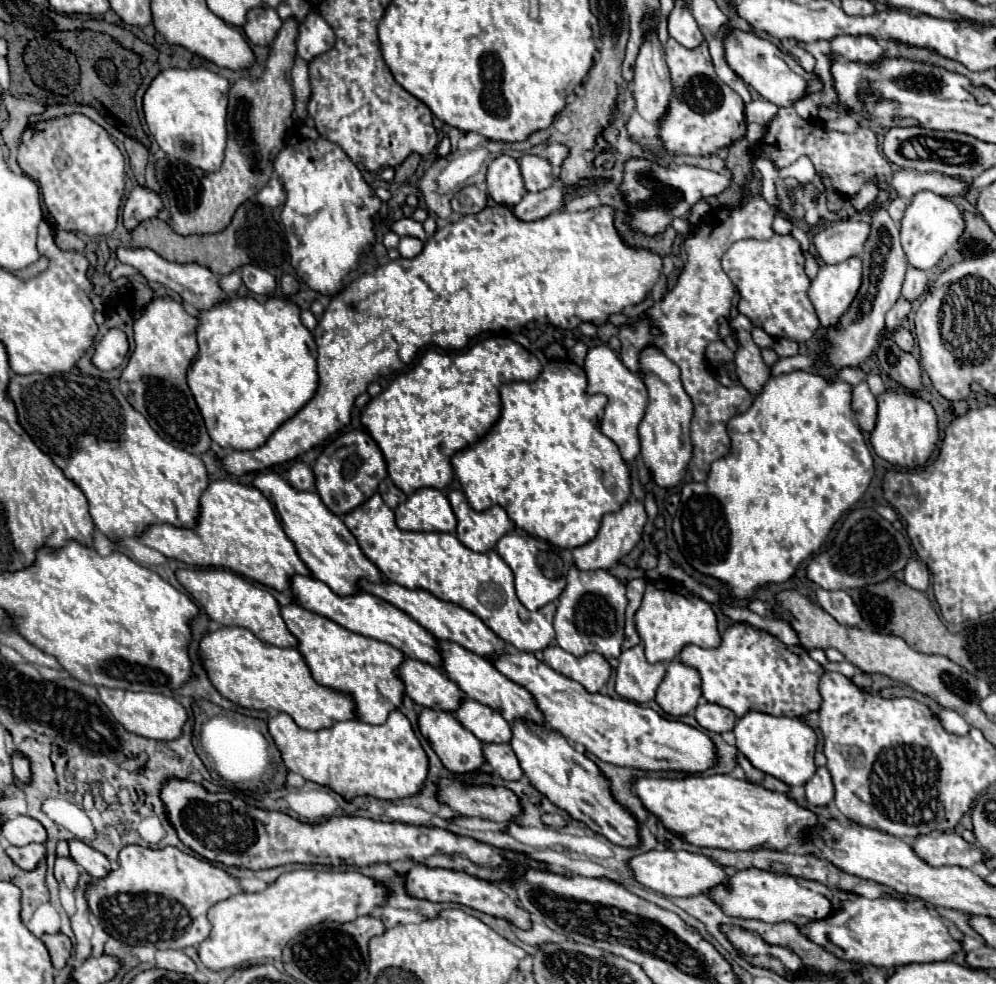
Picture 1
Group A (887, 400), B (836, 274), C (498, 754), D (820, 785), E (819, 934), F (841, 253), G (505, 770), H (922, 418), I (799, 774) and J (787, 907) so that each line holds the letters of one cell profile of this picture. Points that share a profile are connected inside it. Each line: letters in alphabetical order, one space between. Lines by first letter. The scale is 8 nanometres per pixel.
A H
B
C G
D
E
F
I
J

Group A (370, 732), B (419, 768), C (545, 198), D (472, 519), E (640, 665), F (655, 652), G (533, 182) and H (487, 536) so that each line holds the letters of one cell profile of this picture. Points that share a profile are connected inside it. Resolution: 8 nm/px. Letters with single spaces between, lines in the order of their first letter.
A B
C
D H
E
F
G

